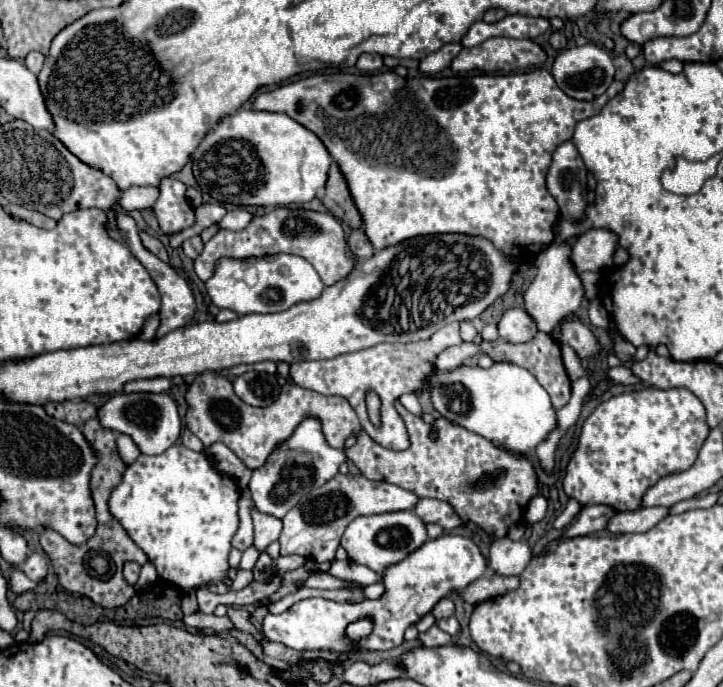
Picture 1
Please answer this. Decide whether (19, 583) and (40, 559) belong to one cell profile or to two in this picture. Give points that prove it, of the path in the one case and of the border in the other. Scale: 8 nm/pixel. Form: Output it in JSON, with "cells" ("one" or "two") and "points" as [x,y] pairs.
{"cells":"two","points":[[20,567],[20,570],[22,570],[22,572],[24,572],[24,574],[28,578],[30,578],[30,580],[41,582]]}

